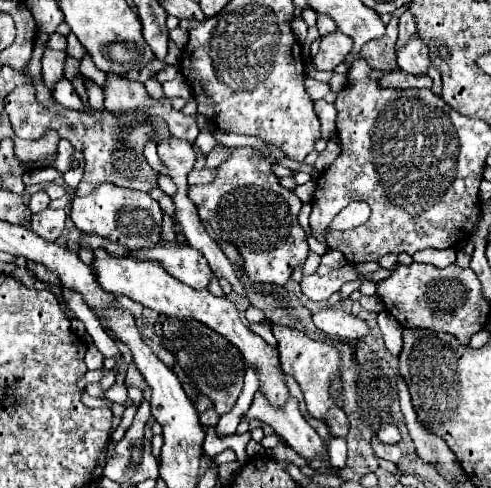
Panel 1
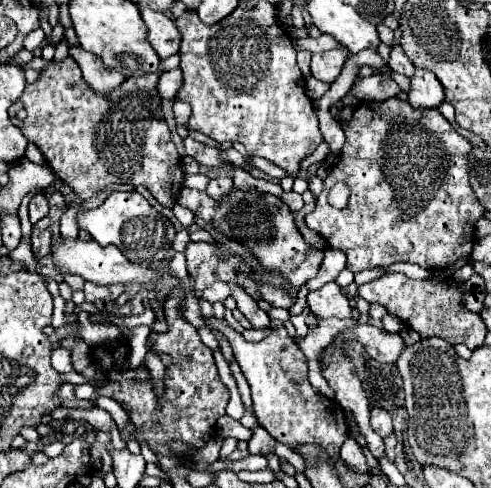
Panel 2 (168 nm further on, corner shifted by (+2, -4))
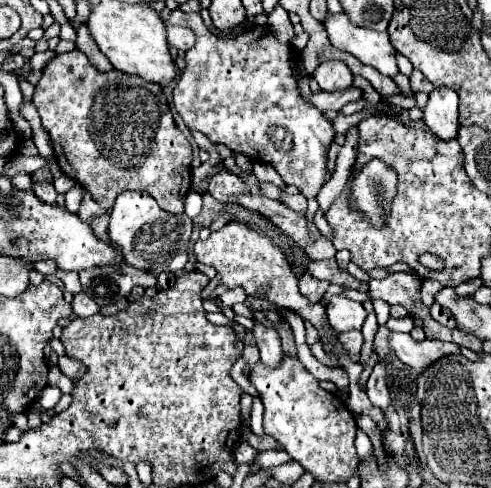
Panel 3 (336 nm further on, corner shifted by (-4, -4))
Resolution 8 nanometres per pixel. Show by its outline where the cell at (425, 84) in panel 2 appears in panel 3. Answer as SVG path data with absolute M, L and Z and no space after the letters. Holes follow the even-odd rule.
M434 87L424 107L424 123L440 139L454 139L458 133L458 95L448 87Z

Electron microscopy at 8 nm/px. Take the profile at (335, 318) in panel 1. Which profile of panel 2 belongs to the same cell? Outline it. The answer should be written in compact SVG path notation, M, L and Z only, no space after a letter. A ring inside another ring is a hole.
M360 325L354 331L344 331L334 341L350 341L350 339L358 339L364 345L366 353L380 363L396 363L402 353L402 347L406 347L398 333L388 333L372 325Z

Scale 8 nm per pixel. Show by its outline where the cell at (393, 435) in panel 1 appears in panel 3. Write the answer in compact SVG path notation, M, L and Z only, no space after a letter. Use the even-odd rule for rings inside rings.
M378 361L370 373L370 379L366 383L366 393L368 399L372 401L374 407L378 407L380 411L386 411L390 407L390 395L388 395L388 387L386 387L386 369L384 369L384 361Z

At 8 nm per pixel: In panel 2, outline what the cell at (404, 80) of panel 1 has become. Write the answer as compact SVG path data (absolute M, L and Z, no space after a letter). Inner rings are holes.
M384 73L372 77L358 77L350 89L350 95L360 101L386 101L400 93L400 87L394 79Z

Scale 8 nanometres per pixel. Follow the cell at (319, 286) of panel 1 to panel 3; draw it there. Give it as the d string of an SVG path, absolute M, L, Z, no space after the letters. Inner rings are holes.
M336 293L328 299L326 313L328 313L328 321L336 333L360 329L364 319L366 319L362 303L352 301L352 299L344 297L342 293Z

